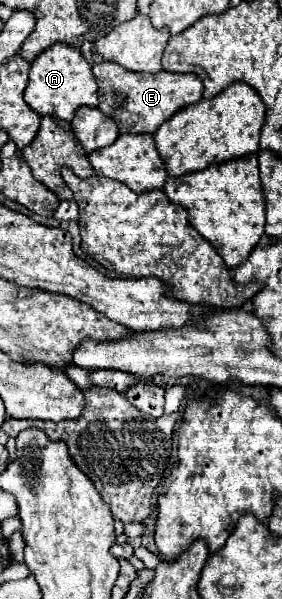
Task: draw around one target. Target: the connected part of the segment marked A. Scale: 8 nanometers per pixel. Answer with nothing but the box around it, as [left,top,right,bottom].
[25,42,97,120]

